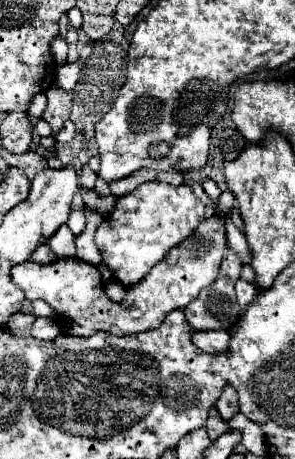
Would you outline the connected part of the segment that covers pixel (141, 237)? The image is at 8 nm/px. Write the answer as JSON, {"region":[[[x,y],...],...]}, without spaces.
{"region":[[[150,182],[116,200],[114,212],[108,214],[96,230],[96,244],[112,276],[124,286],[130,286],[136,284],[142,274],[150,272],[172,246],[188,238],[202,218],[204,202],[194,196],[188,184],[170,186],[164,182]]]}

